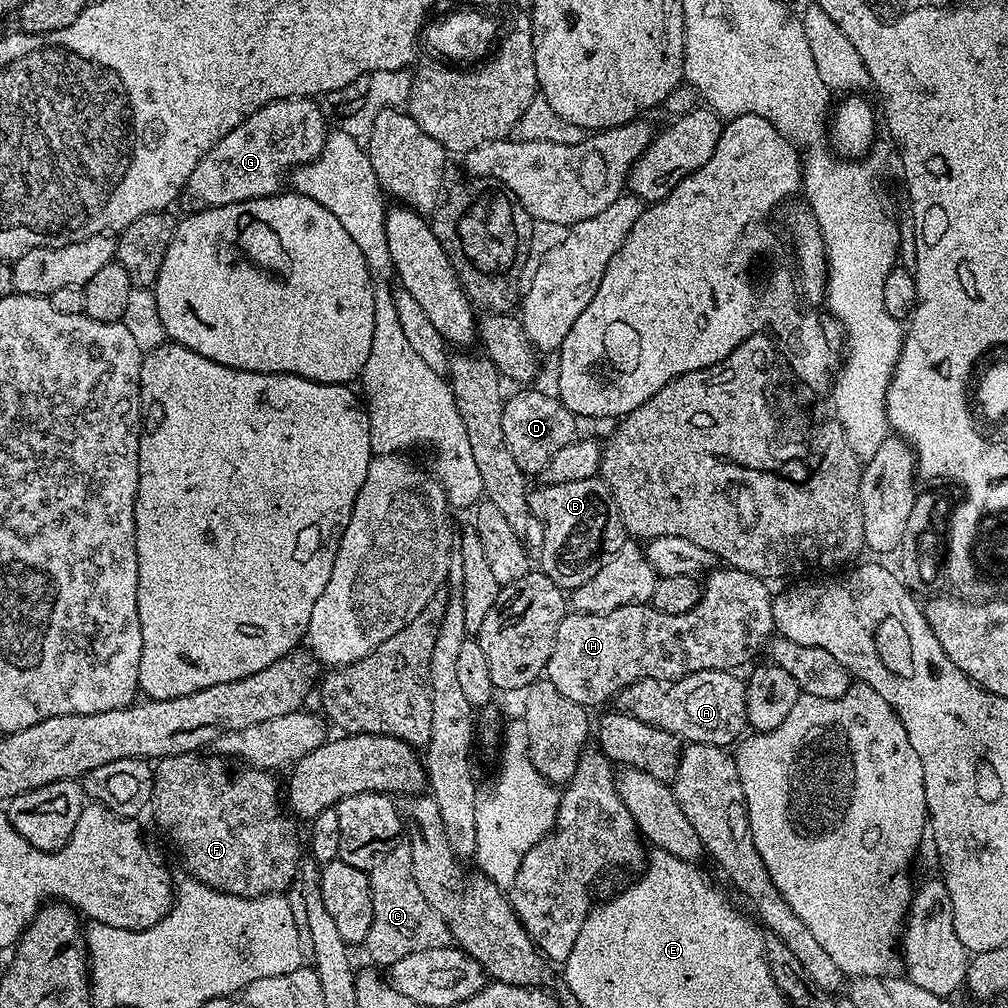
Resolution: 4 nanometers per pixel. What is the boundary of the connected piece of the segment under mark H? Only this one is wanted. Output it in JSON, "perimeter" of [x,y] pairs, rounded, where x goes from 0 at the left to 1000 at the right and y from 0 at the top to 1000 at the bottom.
{"perimeter":[[[714,562],[701,568],[700,574],[696,579],[697,587],[694,596],[681,609],[657,609],[652,603],[647,602],[646,598],[617,601],[613,605],[605,605],[596,611],[593,609],[564,606],[558,613],[558,617],[554,617],[554,629],[550,629],[550,645],[546,645],[542,673],[546,677],[550,677],[550,681],[554,686],[562,692],[565,692],[565,696],[573,696],[577,701],[587,704],[590,703],[590,698],[599,698],[603,693],[604,697],[608,692],[615,689],[616,685],[623,683],[626,679],[634,675],[672,675],[673,673],[684,671],[696,665],[712,665],[713,667],[734,665],[734,662],[741,655],[747,654],[746,656],[749,656],[751,654],[749,651],[753,647],[756,647],[756,644],[763,638],[764,632],[768,627],[768,620],[766,618],[766,596],[768,591],[765,586],[762,588],[762,583],[758,579],[761,578],[755,572],[746,571],[743,567],[737,567],[731,563]]]}

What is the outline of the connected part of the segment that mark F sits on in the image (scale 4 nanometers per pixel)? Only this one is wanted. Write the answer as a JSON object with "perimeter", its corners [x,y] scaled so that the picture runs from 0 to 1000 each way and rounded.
{"perimeter":[[[186,746],[176,750],[164,750],[154,759],[151,767],[151,796],[149,806],[155,809],[155,817],[171,832],[171,837],[177,844],[183,848],[183,857],[188,861],[189,868],[198,873],[204,879],[214,881],[217,885],[232,887],[240,891],[256,891],[257,889],[272,888],[274,886],[283,886],[292,877],[296,869],[296,862],[300,854],[300,837],[294,834],[294,821],[291,811],[284,805],[280,797],[280,782],[274,779],[274,774],[269,765],[252,762],[249,760],[239,761],[239,766],[233,766],[229,762],[227,755],[217,748],[202,751],[202,748]]]}

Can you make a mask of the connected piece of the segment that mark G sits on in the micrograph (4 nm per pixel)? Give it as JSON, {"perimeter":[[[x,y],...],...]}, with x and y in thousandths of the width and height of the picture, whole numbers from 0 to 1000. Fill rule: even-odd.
{"perimeter":[[[289,95],[286,99],[273,99],[260,105],[260,109],[241,119],[232,129],[228,129],[228,133],[224,133],[224,137],[216,140],[200,157],[200,161],[192,165],[192,173],[188,173],[187,184],[179,191],[178,201],[184,202],[184,207],[198,210],[202,206],[215,206],[232,200],[273,194],[280,187],[278,178],[286,170],[287,174],[299,163],[306,163],[309,159],[313,159],[321,147],[321,139],[325,136],[327,127],[326,124],[321,124],[322,108],[316,103],[317,108],[313,103],[316,102],[305,95]]]}

